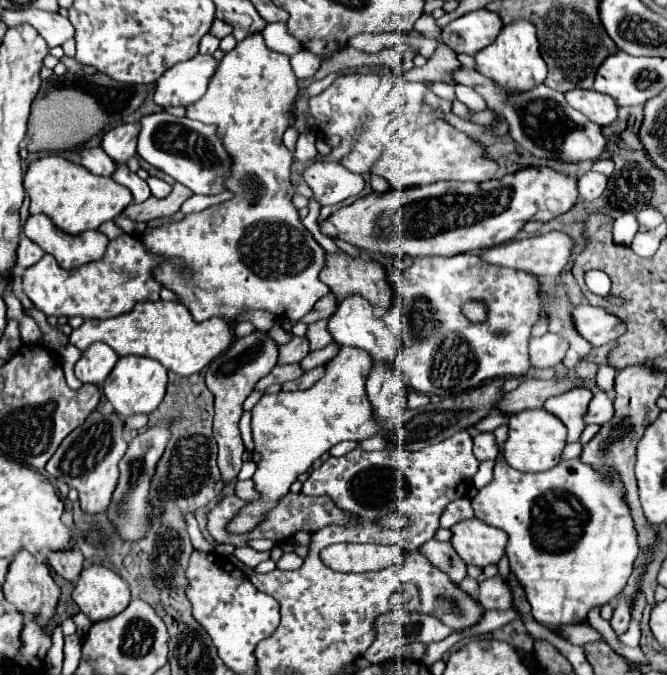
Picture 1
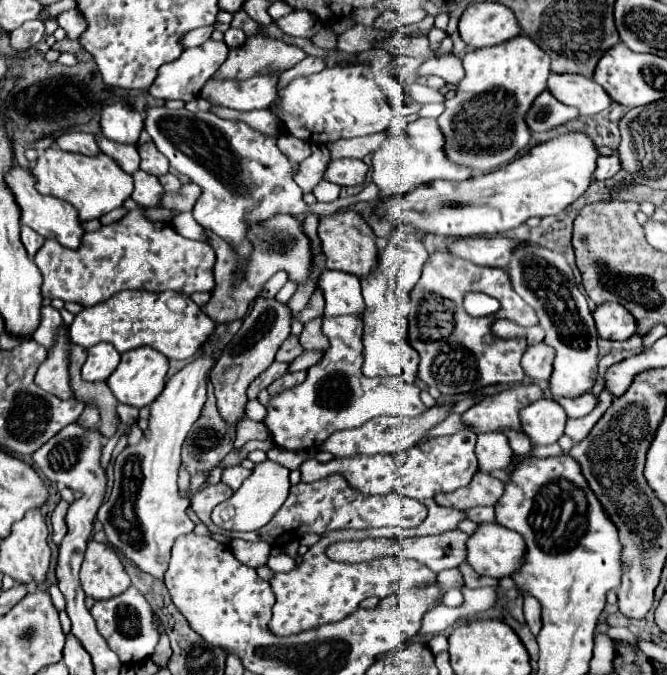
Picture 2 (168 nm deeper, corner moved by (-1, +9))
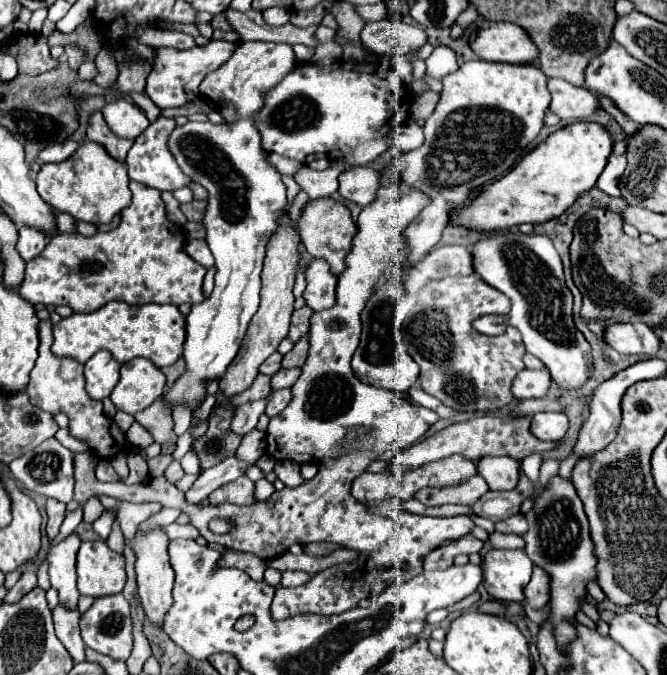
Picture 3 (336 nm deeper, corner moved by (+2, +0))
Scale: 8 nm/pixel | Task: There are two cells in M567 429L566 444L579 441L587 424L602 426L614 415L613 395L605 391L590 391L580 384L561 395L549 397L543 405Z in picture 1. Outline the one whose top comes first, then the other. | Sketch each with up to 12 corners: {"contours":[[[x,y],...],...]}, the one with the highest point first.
{"contours":[[[579,384],[549,397],[543,409],[567,429],[566,444],[579,441],[593,392]],[[595,390],[585,415],[602,426],[614,415],[613,395]]]}

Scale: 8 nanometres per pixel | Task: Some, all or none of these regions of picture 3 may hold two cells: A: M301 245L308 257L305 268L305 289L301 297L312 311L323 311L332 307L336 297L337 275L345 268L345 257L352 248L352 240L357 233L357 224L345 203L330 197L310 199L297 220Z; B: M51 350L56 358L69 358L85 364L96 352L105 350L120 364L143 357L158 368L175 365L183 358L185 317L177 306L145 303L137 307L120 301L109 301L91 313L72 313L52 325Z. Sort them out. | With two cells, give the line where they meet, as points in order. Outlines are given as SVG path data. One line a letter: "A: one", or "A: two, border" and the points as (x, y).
A: two, border (308, 259), (311, 257), (323, 258), (327, 262), (329, 270), (336, 275)
B: one

